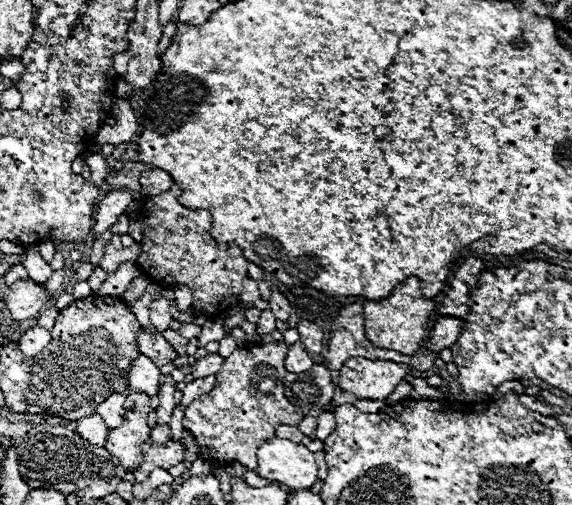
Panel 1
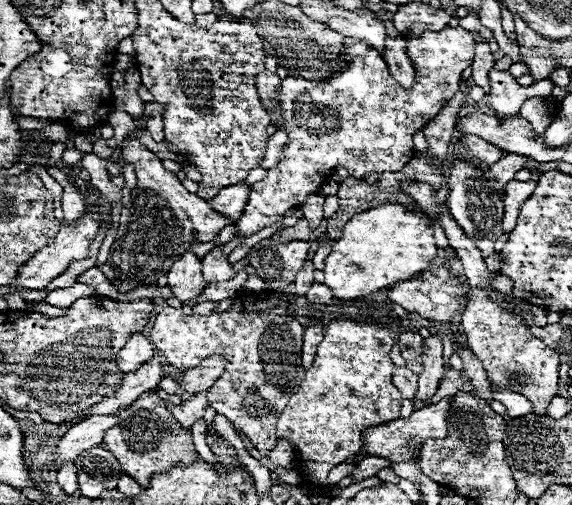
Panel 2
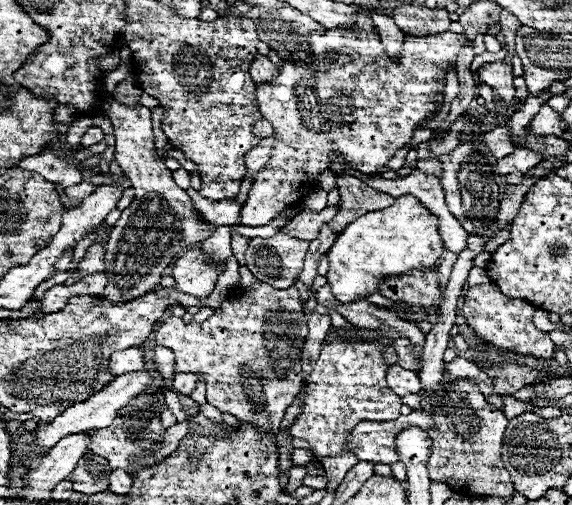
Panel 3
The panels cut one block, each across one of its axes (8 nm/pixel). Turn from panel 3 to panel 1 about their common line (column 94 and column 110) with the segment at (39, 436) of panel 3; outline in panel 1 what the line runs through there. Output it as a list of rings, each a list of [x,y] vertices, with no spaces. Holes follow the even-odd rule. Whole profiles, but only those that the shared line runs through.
[[[112,392],[102,404],[98,404],[96,408],[96,414],[102,416],[102,420],[106,422],[108,428],[118,428],[122,422],[124,422],[124,400],[126,396],[124,394],[118,394],[118,392]]]

